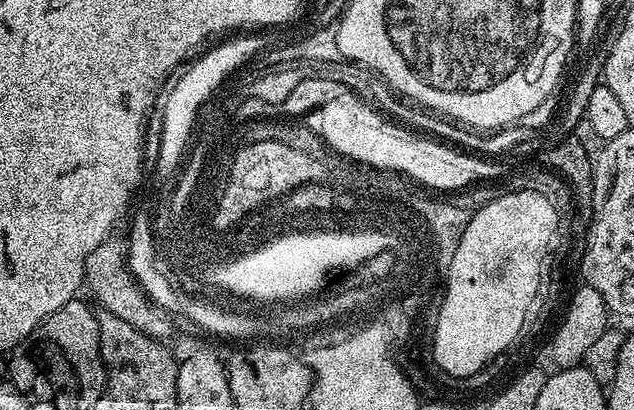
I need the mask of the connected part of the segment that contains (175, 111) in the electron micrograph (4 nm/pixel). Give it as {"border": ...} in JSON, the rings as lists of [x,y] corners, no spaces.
{"border":[[[250,33],[233,36],[233,44],[221,48],[215,52],[209,48],[204,51],[199,57],[196,57],[185,69],[187,69],[177,80],[172,83],[173,88],[169,94],[166,93],[164,102],[166,103],[165,114],[165,136],[159,146],[159,168],[157,168],[157,178],[153,184],[153,190],[159,195],[170,191],[171,175],[177,158],[179,158],[179,150],[187,138],[189,132],[189,124],[193,120],[193,110],[197,108],[197,104],[209,94],[209,90],[239,62],[243,62],[247,56],[252,56],[256,59],[264,50],[262,50],[265,42],[262,33]]]}

